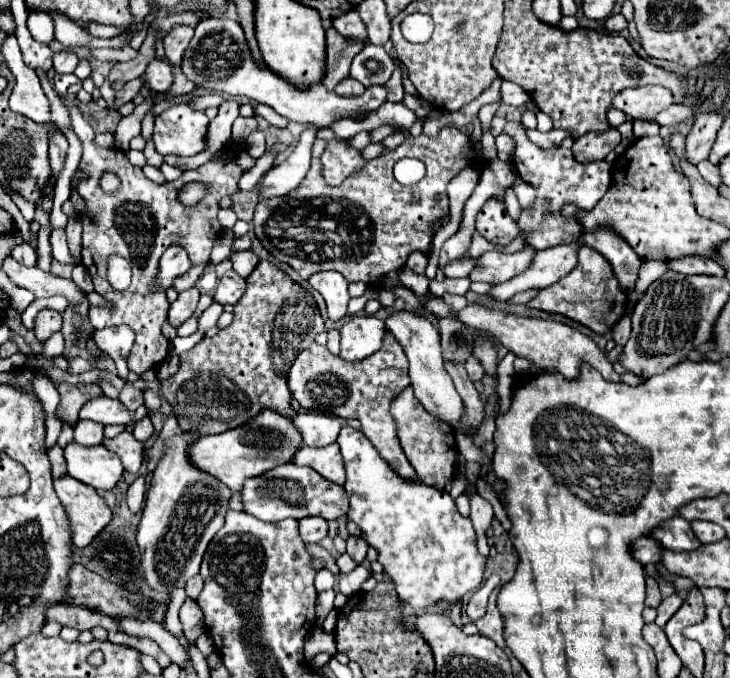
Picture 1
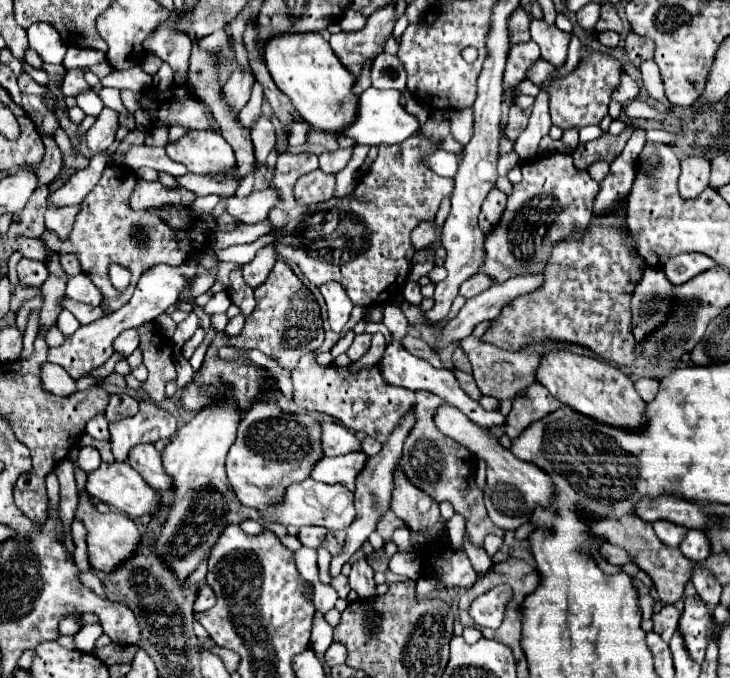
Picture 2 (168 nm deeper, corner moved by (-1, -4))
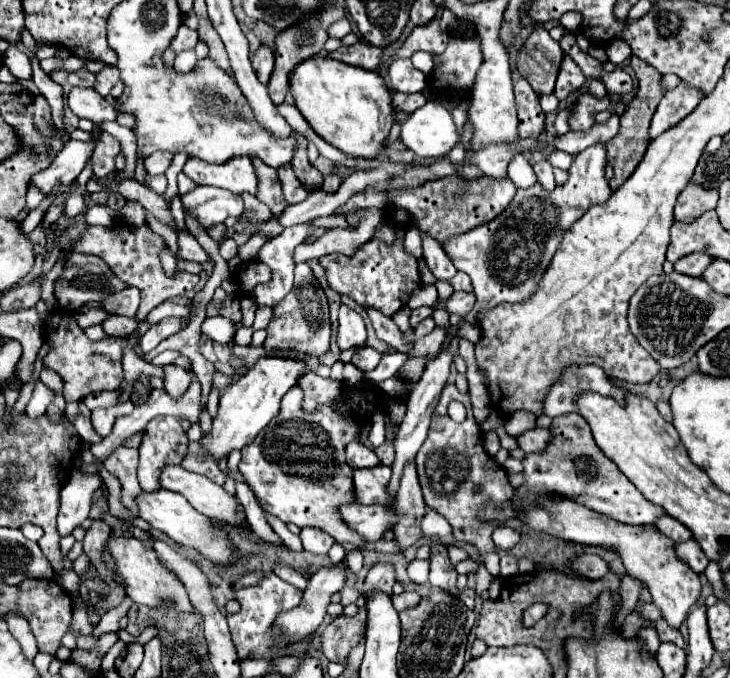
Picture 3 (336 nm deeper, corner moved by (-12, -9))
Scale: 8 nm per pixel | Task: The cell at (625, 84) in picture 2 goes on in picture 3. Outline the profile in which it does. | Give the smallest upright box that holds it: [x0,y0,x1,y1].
[600,68,634,98]

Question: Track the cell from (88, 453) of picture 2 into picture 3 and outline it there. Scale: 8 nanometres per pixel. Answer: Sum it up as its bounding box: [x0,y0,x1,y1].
[58,468,104,536]

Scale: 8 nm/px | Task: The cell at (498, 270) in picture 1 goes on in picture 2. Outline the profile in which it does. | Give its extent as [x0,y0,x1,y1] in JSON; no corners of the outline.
[459,273,491,299]

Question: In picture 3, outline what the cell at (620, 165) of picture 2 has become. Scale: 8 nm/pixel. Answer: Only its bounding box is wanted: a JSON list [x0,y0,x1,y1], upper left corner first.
[648,82,704,140]

